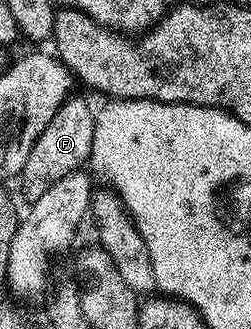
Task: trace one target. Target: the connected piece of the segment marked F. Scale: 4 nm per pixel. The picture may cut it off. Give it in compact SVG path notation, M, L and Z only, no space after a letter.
M71 96L48 120L48 128L40 132L36 144L32 144L32 152L28 152L28 160L24 160L24 168L20 175L22 194L27 203L33 204L56 184L56 180L64 180L72 172L83 169L89 163L92 152L92 136L94 135L95 111L82 98Z

